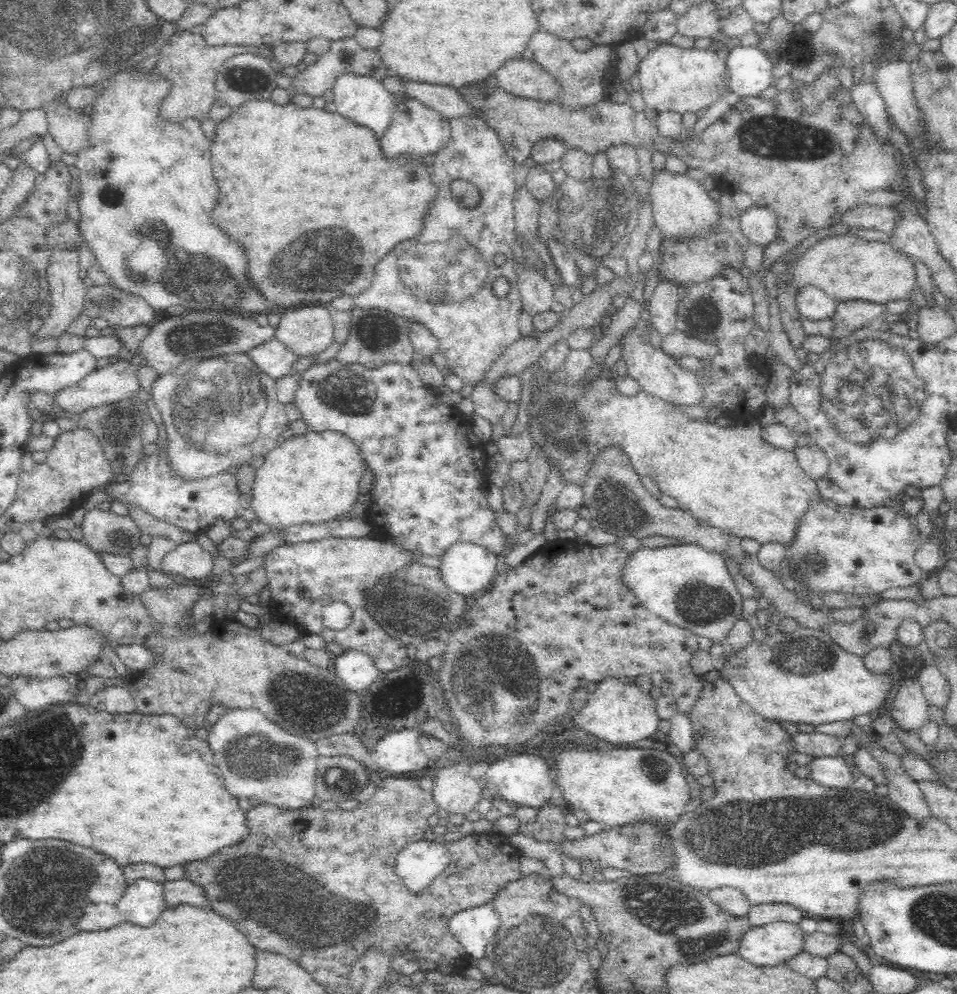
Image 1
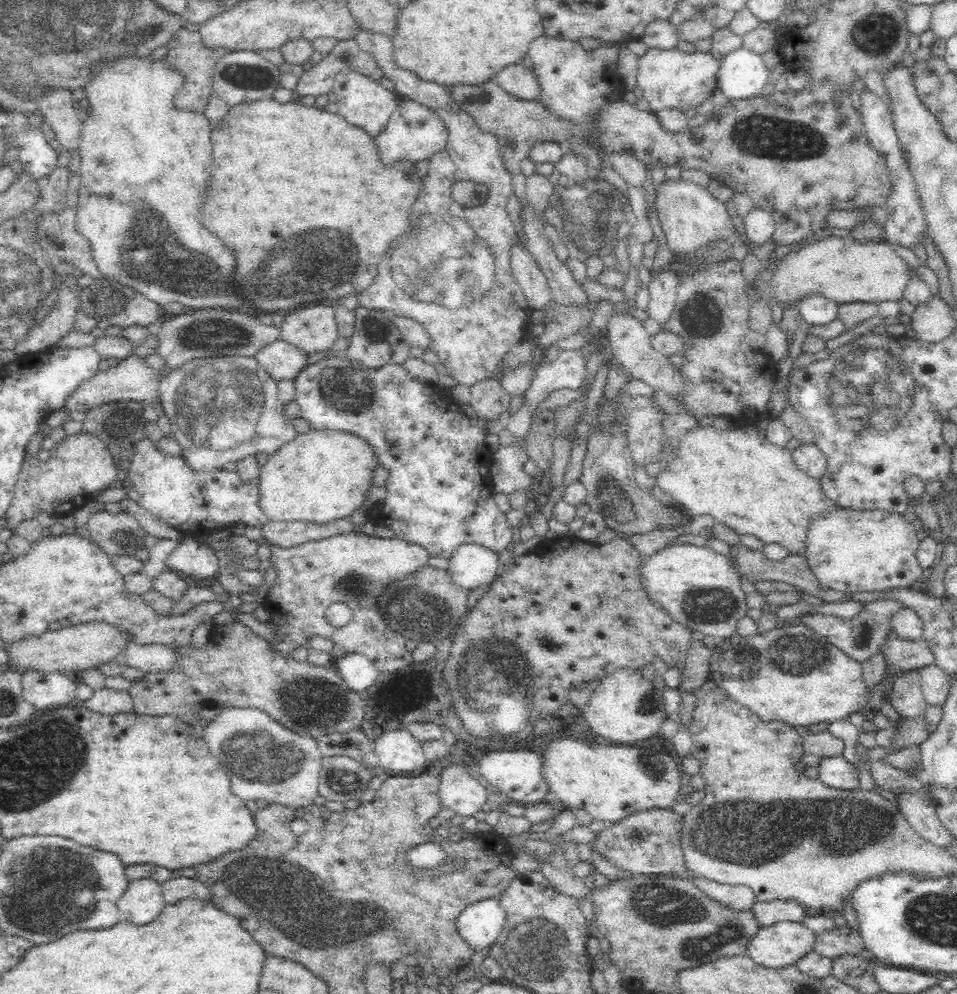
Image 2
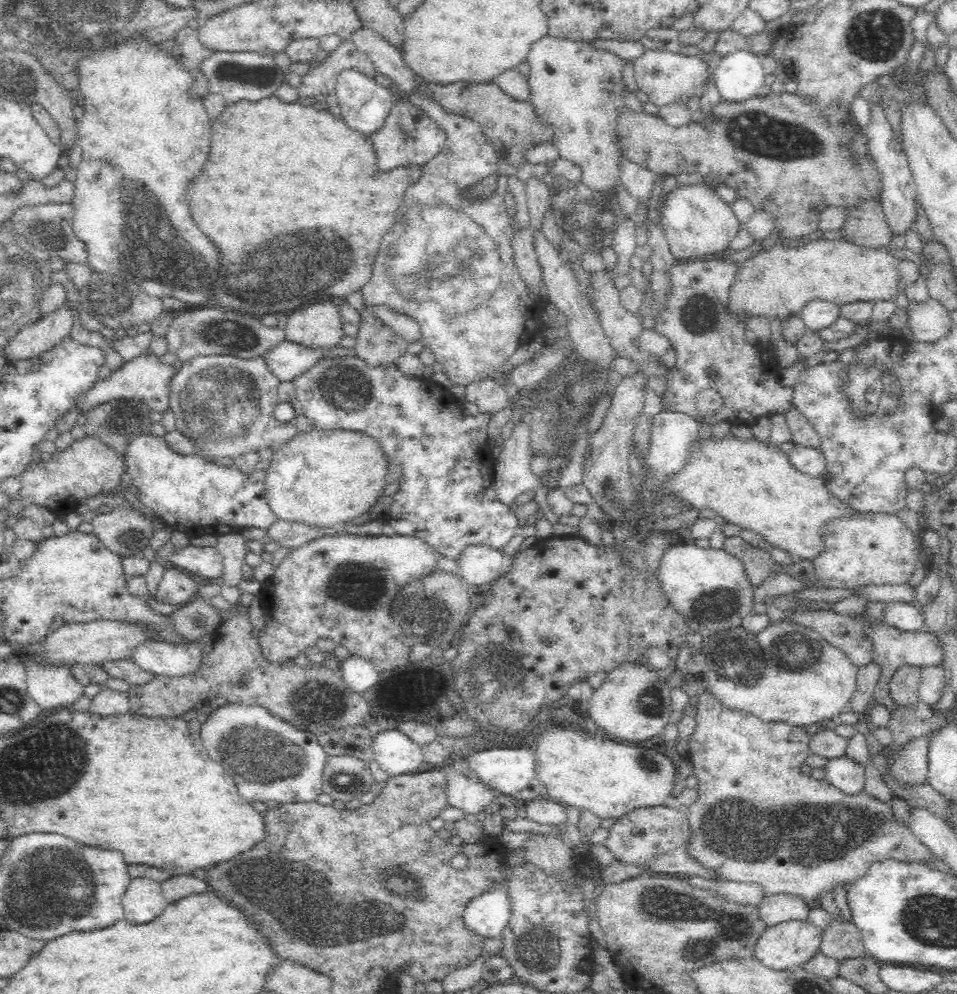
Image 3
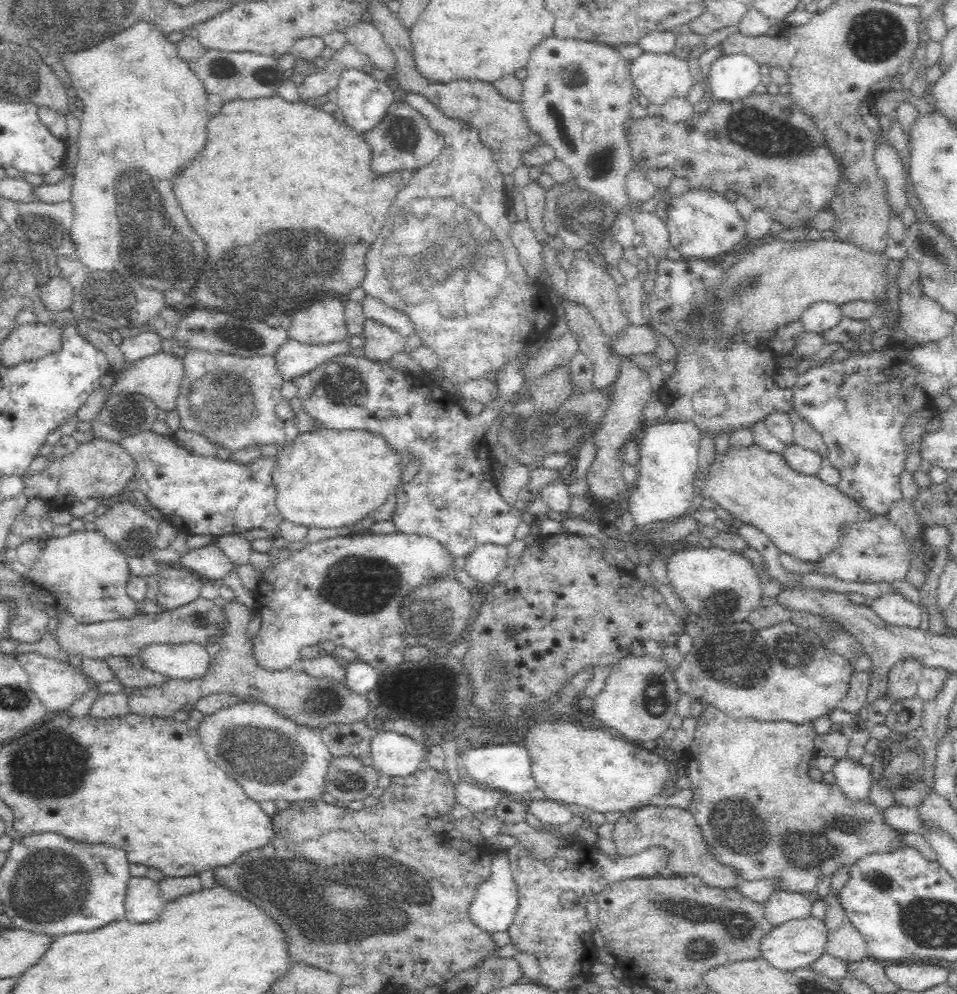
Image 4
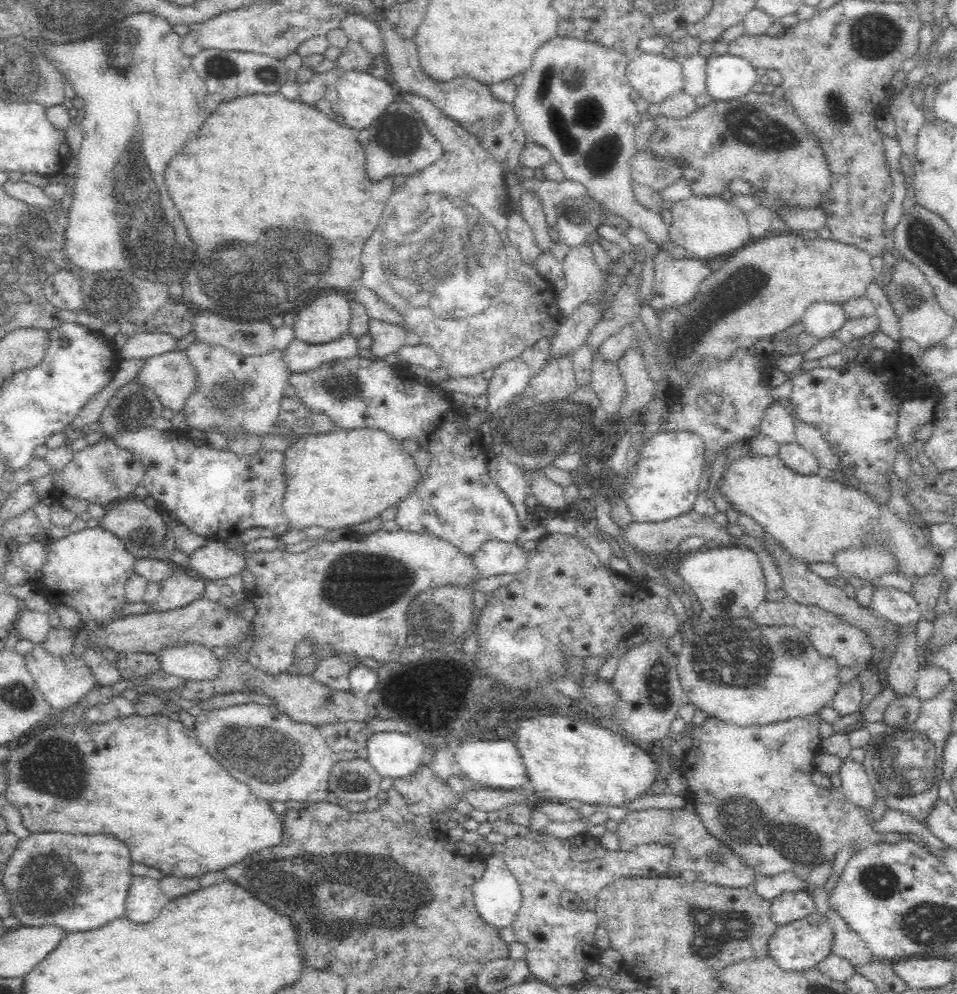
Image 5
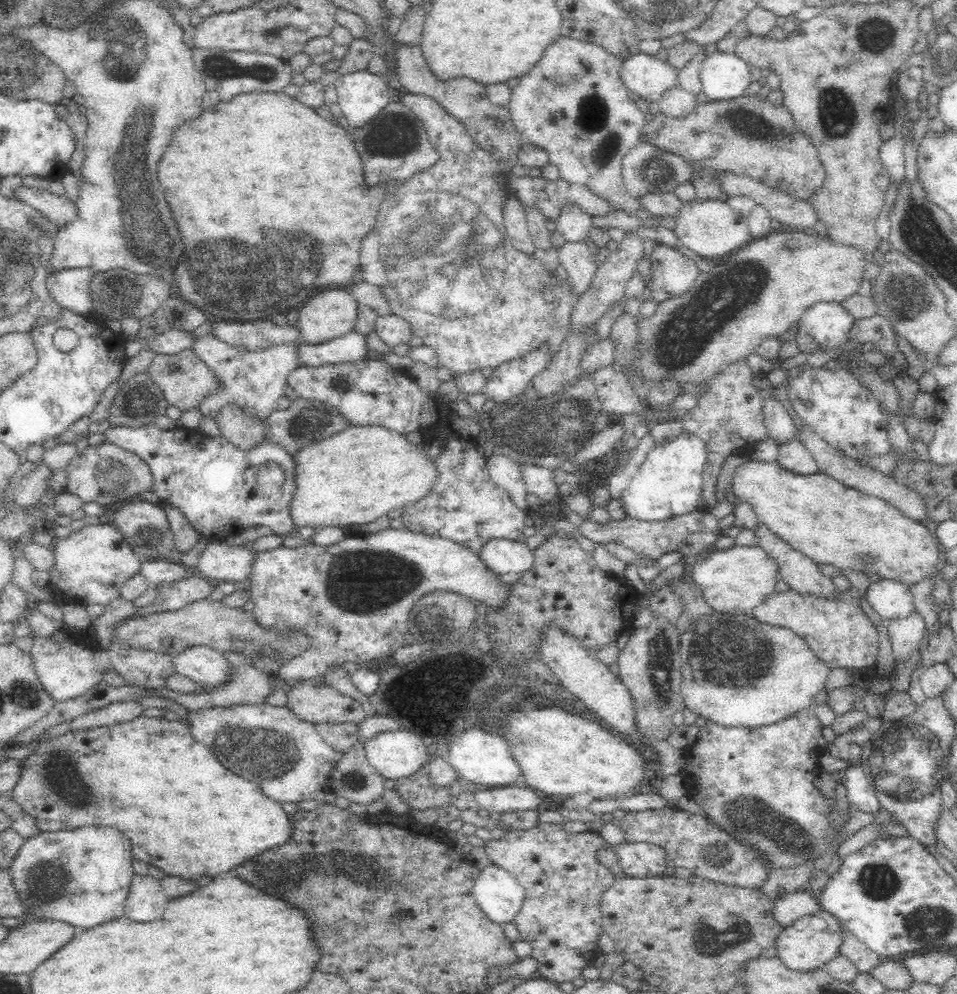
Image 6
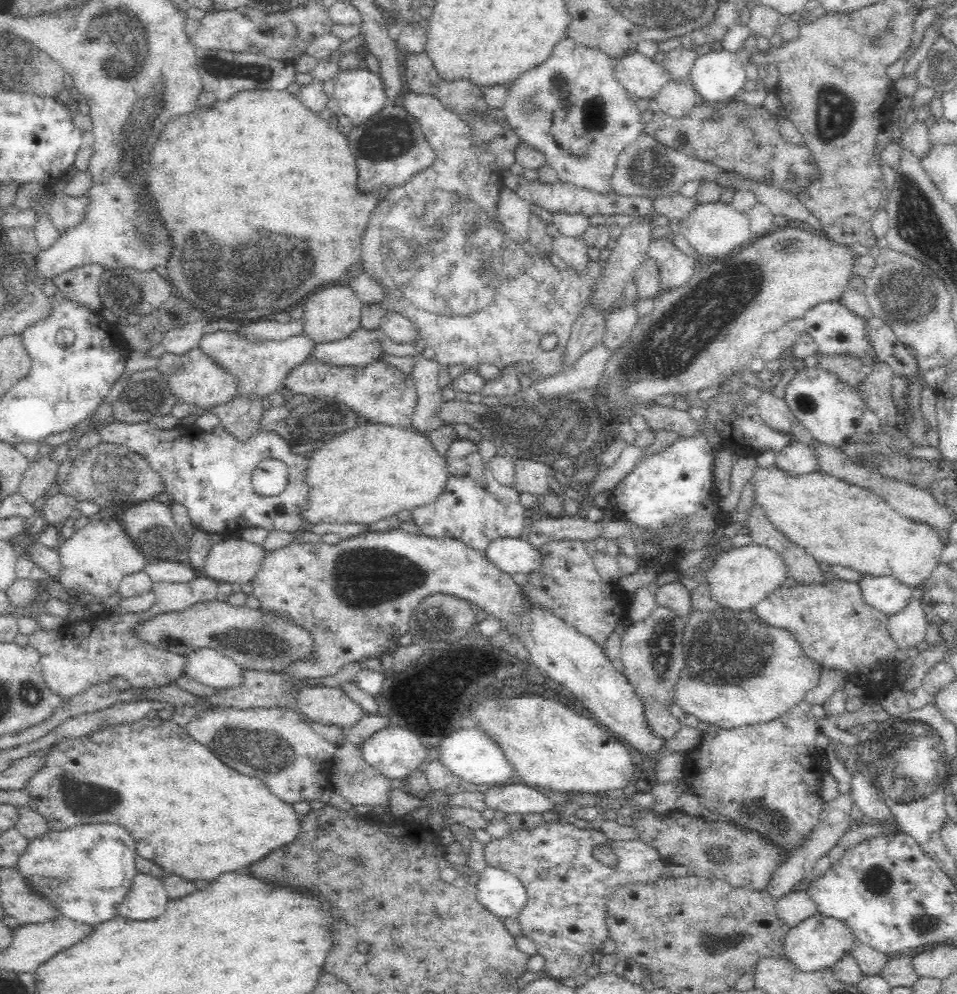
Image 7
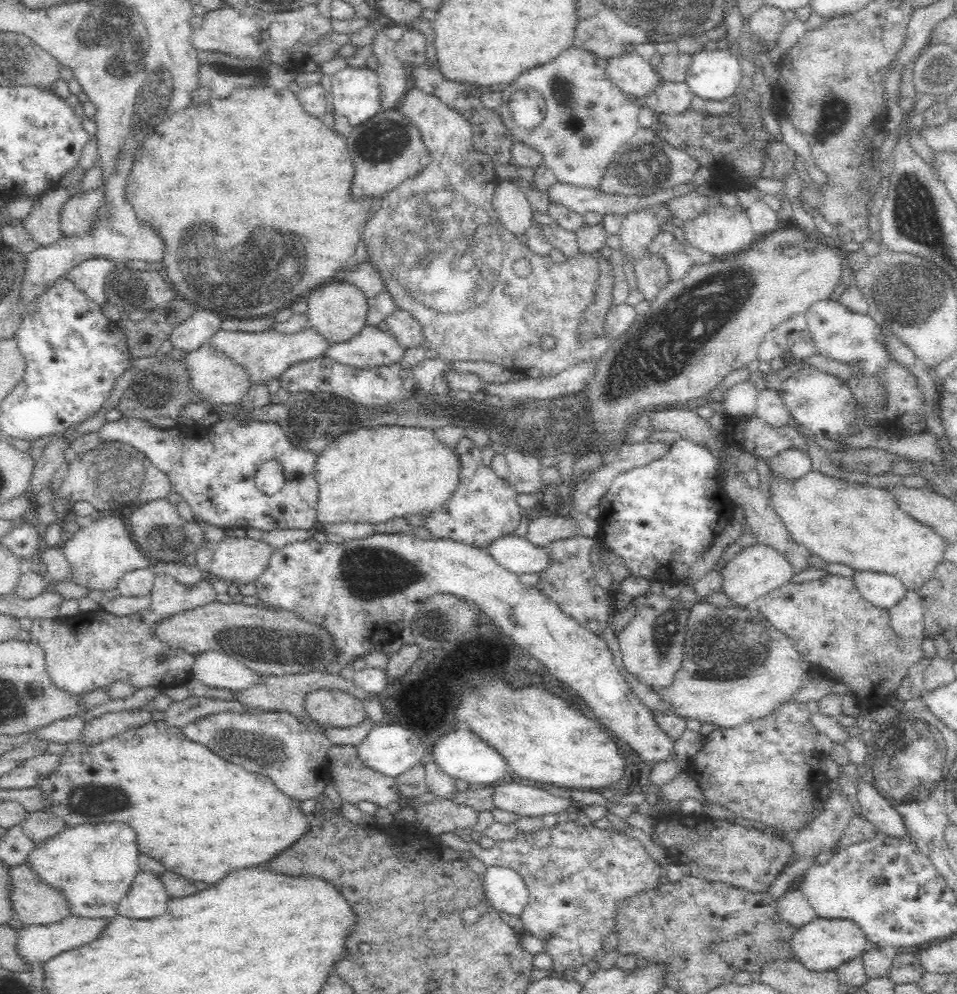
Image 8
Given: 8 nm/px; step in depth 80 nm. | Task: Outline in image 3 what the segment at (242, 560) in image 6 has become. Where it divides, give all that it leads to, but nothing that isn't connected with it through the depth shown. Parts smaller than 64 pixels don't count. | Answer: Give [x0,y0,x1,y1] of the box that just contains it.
[166,544,225,581]

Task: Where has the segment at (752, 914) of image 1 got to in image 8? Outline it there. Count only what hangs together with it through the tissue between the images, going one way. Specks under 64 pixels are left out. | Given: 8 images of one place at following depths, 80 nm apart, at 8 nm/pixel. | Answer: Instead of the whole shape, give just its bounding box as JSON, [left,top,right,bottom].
[777,889,817,927]

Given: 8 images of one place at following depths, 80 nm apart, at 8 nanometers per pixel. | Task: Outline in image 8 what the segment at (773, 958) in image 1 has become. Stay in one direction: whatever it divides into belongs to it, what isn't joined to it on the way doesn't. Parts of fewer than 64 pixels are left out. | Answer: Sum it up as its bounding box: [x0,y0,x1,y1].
[792,916,880,971]

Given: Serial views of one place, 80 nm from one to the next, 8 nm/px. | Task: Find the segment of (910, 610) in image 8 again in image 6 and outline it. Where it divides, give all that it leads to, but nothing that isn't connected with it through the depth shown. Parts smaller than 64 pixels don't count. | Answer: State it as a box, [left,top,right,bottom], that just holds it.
[886,610,926,662]

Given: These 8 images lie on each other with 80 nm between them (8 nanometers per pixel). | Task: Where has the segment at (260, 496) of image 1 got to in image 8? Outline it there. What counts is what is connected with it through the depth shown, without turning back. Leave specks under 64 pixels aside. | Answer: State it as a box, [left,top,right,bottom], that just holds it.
[318,426,462,522]

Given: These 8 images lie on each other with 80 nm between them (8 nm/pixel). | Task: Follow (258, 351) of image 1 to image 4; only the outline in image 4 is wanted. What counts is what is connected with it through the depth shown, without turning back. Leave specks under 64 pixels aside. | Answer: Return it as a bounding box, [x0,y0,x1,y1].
[275,339,352,381]

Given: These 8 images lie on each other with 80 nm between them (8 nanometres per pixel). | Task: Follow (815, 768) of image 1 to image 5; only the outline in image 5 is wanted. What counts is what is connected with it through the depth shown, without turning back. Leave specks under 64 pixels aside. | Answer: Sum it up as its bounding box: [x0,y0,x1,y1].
[838,759,876,810]

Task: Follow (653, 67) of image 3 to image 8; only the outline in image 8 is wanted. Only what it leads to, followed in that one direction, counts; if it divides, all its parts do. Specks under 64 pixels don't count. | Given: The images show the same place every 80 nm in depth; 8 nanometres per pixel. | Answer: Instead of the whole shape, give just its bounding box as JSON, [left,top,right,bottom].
[605,52,661,99]

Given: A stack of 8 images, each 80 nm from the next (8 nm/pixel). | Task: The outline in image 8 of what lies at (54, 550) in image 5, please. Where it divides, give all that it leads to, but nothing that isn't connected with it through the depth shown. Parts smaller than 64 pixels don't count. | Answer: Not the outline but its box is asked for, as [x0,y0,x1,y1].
[59,516,149,594]

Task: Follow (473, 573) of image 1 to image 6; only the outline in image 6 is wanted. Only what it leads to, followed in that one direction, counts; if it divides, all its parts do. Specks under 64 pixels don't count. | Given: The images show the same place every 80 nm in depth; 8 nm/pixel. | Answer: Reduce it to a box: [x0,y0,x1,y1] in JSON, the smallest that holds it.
[478,539,536,574]

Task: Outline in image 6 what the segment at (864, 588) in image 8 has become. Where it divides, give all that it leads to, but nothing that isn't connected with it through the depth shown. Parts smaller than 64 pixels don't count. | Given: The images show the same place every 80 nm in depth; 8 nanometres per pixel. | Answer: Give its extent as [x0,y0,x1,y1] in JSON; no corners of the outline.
[866,577,915,620]

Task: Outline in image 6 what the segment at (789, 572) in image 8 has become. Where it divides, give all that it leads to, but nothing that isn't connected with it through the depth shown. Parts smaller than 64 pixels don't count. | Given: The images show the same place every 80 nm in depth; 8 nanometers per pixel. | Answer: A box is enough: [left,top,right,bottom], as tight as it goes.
[687,545,779,616]

